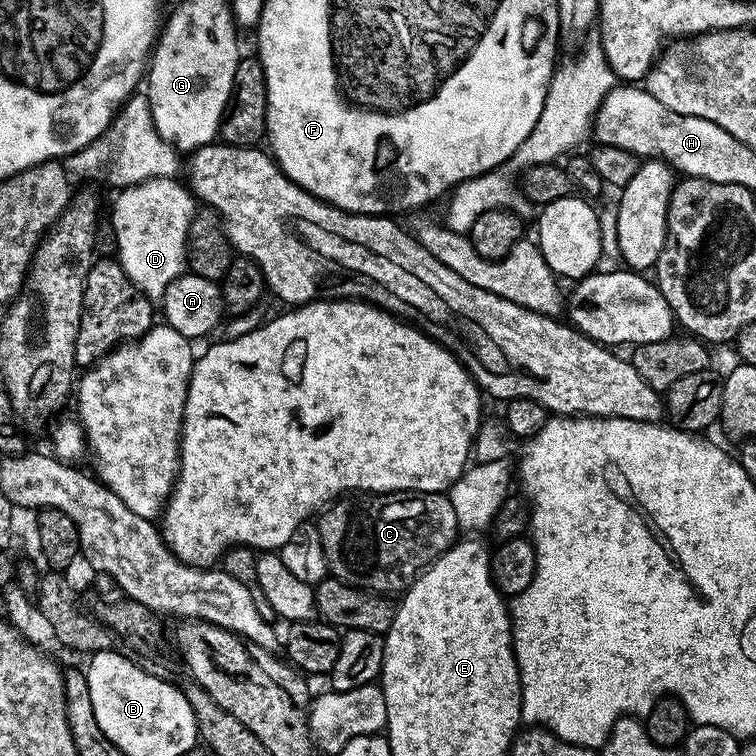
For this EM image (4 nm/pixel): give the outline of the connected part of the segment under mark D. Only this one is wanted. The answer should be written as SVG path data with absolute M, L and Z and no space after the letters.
M155 177L138 185L121 188L115 193L116 201L112 204L112 221L110 227L116 238L115 255L126 274L134 281L137 288L149 298L163 297L166 286L179 276L185 275L189 263L189 238L192 215L198 204L191 191L179 179Z

